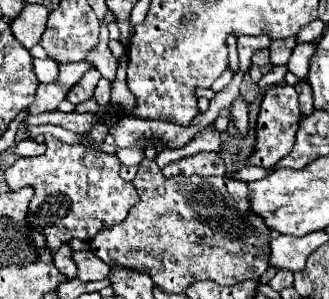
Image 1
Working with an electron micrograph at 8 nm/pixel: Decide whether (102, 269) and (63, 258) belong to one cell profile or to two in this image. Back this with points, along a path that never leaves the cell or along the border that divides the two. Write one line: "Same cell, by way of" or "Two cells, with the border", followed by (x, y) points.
Two cells, with the border (73, 252), (72, 258), (77, 266), (76, 277)

